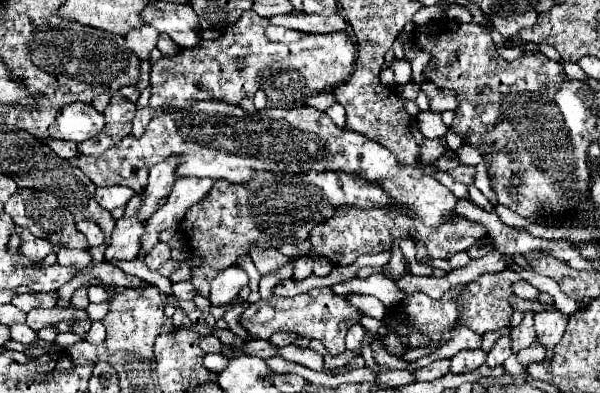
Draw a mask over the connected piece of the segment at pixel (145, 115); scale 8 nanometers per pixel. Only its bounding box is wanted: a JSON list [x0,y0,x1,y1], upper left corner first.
[132,107,152,137]

